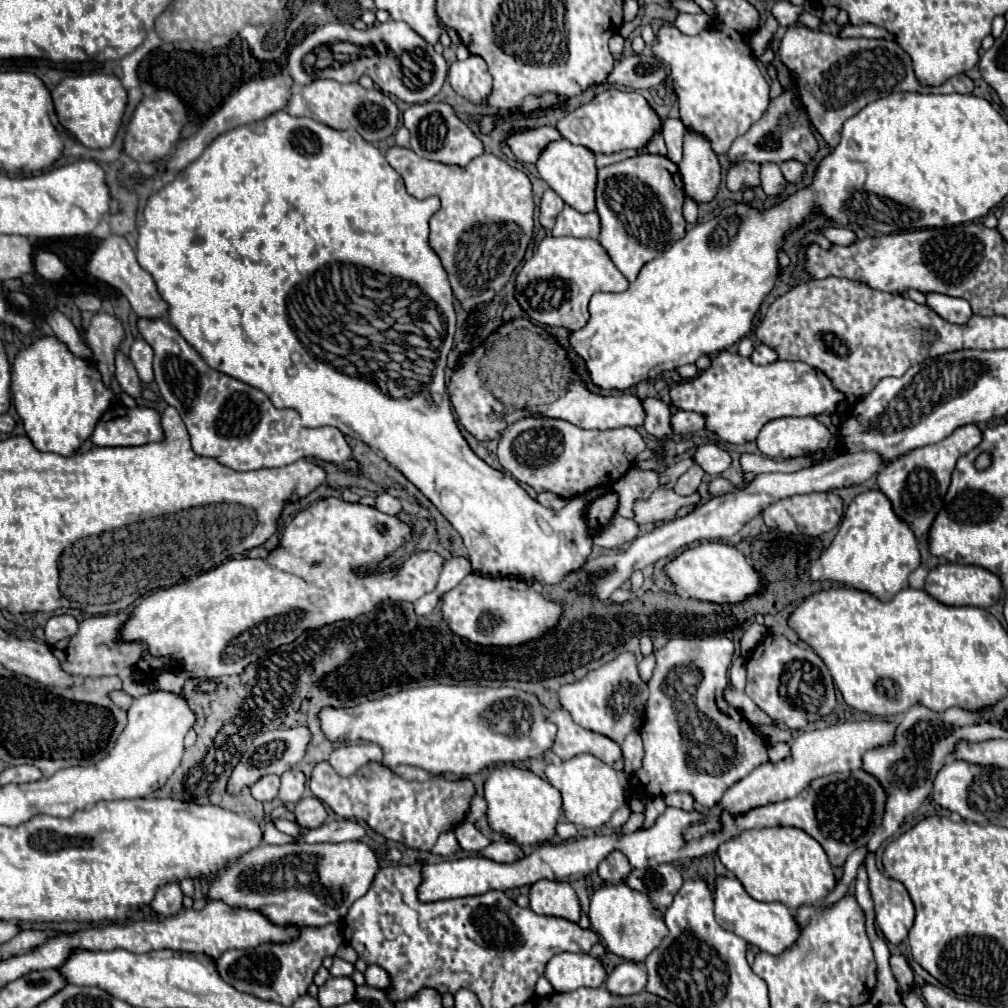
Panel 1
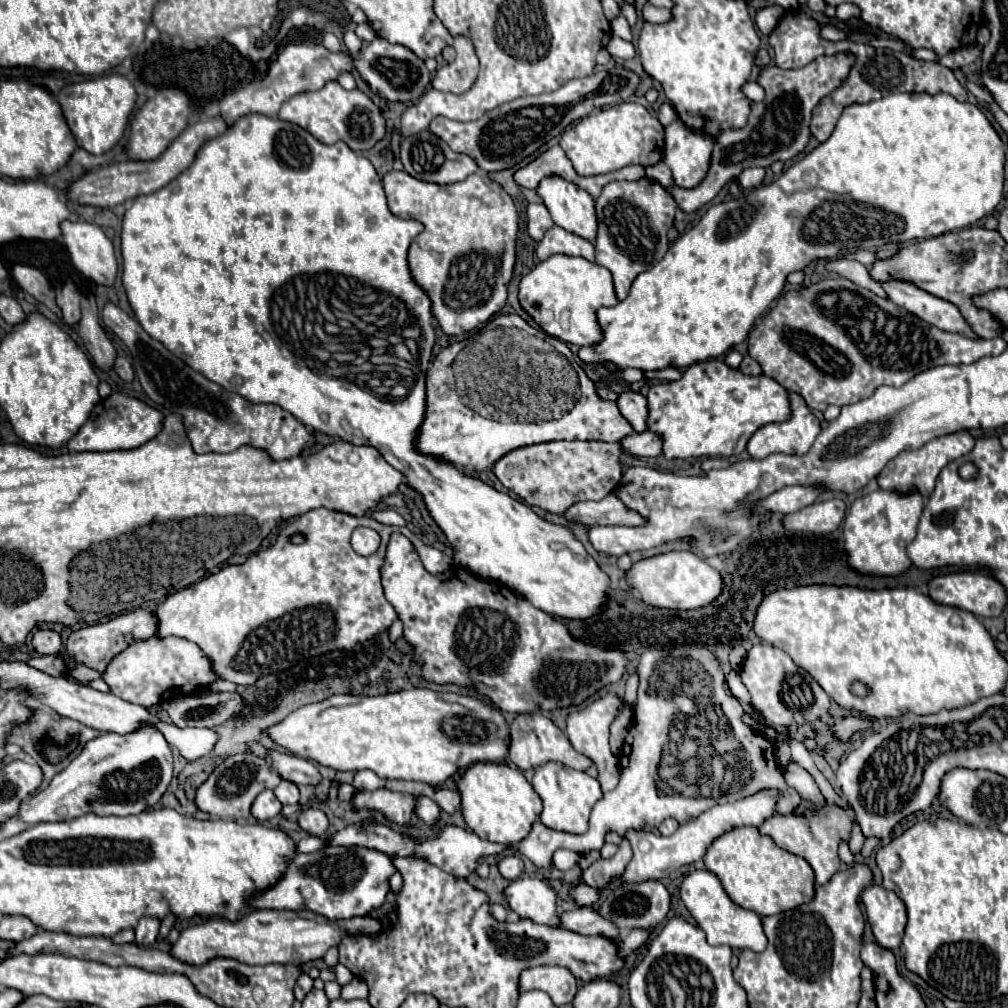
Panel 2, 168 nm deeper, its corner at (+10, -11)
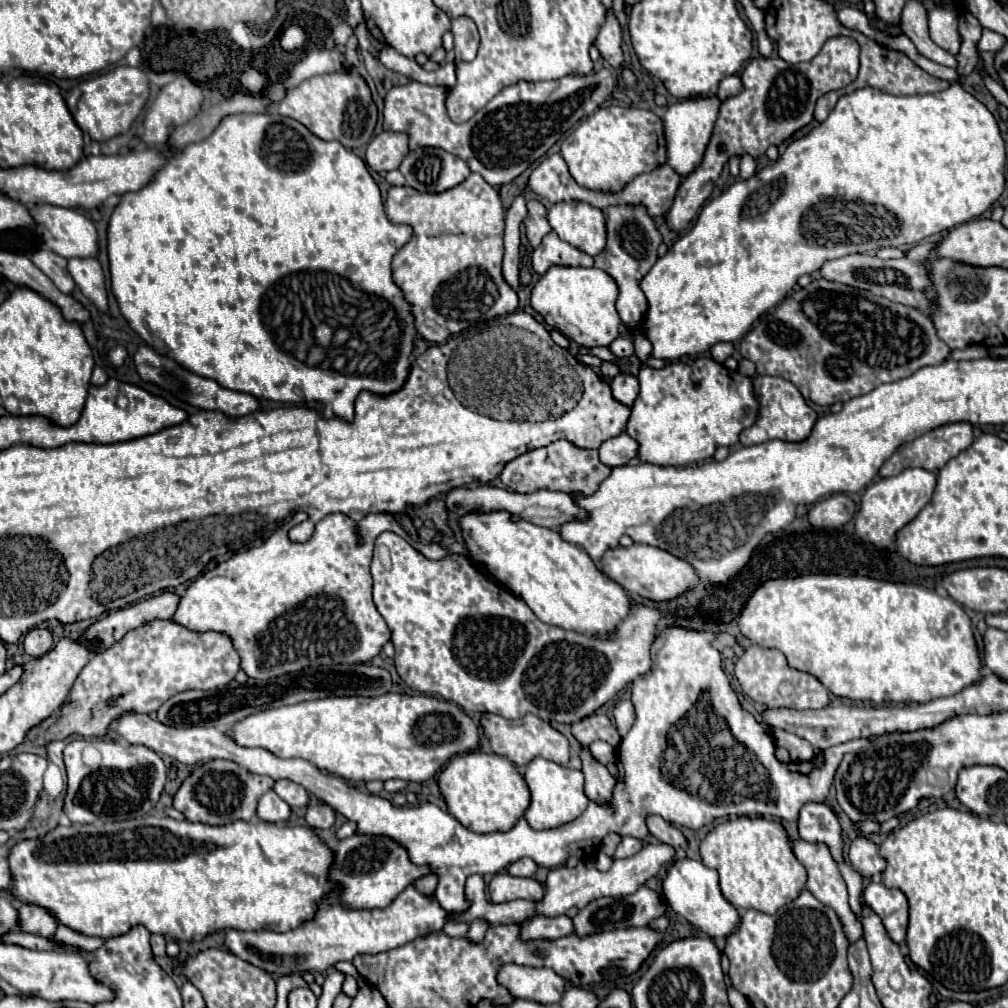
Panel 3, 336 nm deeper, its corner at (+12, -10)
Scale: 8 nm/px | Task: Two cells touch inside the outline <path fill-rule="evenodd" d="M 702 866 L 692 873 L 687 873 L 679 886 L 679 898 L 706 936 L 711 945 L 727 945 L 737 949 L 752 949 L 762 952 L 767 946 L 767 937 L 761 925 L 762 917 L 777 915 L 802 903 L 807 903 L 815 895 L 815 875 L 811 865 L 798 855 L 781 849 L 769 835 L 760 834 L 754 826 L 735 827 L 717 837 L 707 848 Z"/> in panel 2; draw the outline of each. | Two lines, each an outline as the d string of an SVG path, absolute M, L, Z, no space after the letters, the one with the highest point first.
M754 826L735 827L717 837L707 848L701 863L717 875L736 905L762 917L795 909L811 901L815 895L815 875L811 865L778 847L772 837L760 834L759 828Z
M703 866L692 873L688 872L679 886L679 898L694 919L696 926L705 932L709 944L727 945L740 950L752 949L755 952L766 949L768 941L761 925L762 916L736 905L723 889L715 873L711 873Z

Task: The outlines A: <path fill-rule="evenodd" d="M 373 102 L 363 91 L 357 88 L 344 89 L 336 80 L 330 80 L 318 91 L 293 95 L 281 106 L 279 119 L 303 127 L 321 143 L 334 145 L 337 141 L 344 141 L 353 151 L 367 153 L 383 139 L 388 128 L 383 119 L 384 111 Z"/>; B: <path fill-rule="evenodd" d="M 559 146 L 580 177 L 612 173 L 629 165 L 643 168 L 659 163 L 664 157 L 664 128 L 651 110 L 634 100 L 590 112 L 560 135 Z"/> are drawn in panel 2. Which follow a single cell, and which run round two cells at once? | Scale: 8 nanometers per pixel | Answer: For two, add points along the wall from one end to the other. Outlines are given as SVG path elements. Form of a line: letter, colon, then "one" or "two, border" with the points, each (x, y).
A: one
B: one

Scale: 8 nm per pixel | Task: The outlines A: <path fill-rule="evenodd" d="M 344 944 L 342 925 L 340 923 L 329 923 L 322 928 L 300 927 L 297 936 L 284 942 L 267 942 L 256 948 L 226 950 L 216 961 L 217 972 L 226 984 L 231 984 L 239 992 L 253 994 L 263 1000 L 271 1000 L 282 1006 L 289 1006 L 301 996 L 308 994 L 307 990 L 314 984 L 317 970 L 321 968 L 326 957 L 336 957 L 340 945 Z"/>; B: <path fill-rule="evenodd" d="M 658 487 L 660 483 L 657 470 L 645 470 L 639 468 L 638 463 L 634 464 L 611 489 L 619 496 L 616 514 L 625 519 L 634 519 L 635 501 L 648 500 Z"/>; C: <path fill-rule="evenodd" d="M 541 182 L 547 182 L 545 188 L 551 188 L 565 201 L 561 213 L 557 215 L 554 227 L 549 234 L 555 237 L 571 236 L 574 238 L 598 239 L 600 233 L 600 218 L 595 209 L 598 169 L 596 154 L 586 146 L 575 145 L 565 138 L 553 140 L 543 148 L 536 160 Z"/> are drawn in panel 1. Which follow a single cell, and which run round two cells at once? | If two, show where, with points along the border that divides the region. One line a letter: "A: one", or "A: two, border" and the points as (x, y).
A: one
B: one
C: two, border (566, 205), (570, 205), (579, 211), (595, 211)

